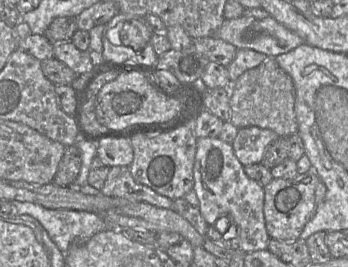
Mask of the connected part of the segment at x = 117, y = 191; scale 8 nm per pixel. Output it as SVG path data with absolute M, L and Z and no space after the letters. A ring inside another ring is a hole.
M127 166L111 167L100 192L104 196L122 198L129 202L146 202L158 208L171 209L173 206L173 200L137 183Z

